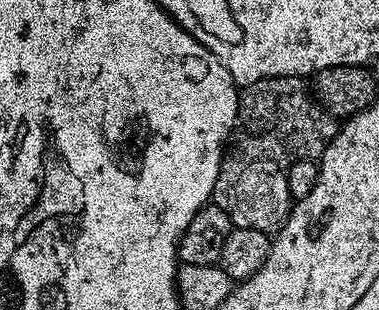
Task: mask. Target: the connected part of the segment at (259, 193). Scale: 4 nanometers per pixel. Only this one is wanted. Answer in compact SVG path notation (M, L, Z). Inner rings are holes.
M269 77L245 86L238 102L238 123L216 175L213 204L226 212L231 226L277 230L292 208L290 181L286 178L290 164L297 157L317 158L335 132L335 122L312 100L303 78Z

